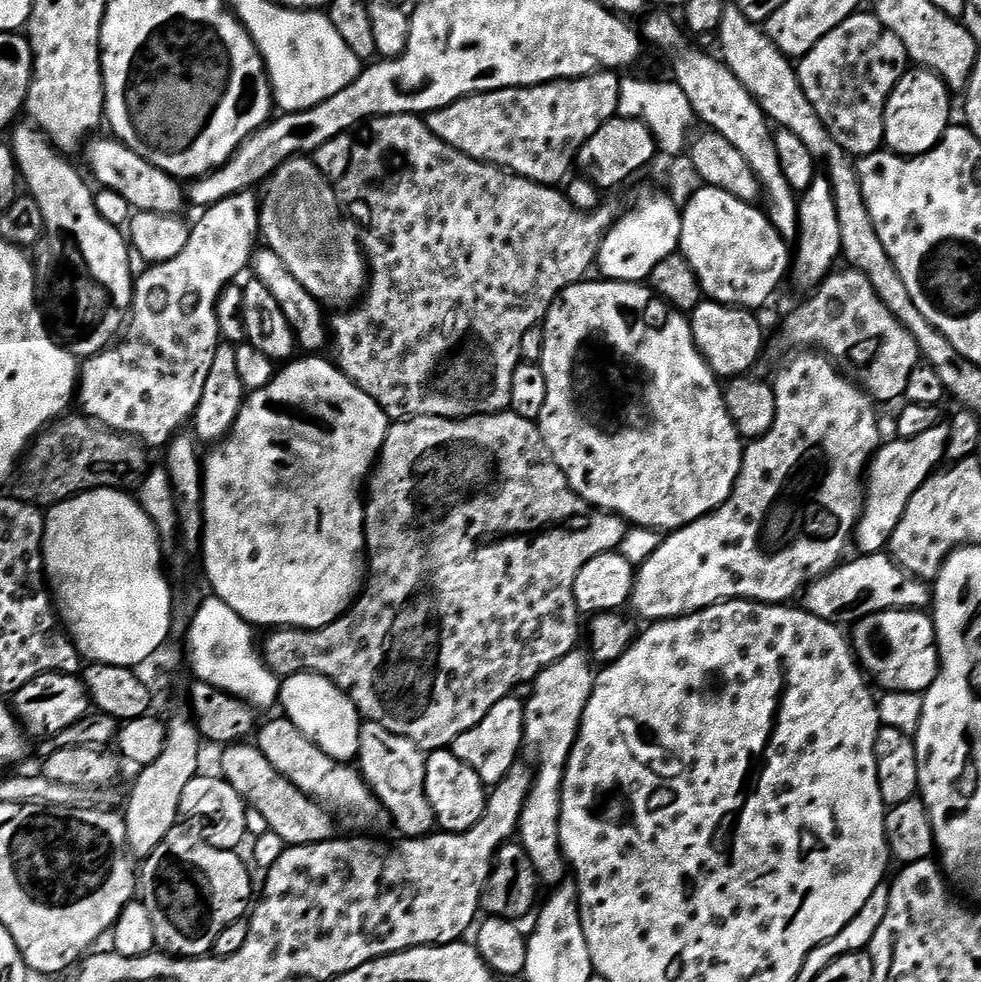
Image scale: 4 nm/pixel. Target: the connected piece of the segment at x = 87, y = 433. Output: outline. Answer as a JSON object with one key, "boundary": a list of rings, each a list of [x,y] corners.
{"boundary":[[[83,414],[72,415],[53,420],[28,445],[18,465],[15,499],[47,510],[53,504],[61,504],[63,500],[79,496],[81,492],[93,492],[96,488],[131,489],[131,484],[139,485],[148,475],[149,453],[139,440],[110,430]]]}

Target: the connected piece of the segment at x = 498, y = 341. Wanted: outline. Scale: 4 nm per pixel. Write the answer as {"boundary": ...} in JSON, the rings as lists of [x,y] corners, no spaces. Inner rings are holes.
{"boundary":[[[419,115],[374,116],[360,125],[352,141],[354,154],[350,158],[350,170],[335,185],[340,207],[349,217],[356,216],[360,208],[368,208],[368,225],[362,235],[362,247],[370,269],[370,283],[362,302],[349,307],[341,316],[331,317],[330,336],[336,340],[335,363],[340,371],[357,384],[393,421],[414,416],[437,416],[451,420],[463,420],[466,416],[487,416],[510,409],[510,378],[522,363],[520,347],[522,334],[537,327],[552,309],[555,300],[570,286],[581,283],[593,271],[600,255],[600,247],[609,228],[616,223],[618,211],[608,202],[601,203],[593,212],[578,210],[559,187],[527,180],[514,172],[506,172],[493,164],[483,164],[442,142],[428,129]]]}

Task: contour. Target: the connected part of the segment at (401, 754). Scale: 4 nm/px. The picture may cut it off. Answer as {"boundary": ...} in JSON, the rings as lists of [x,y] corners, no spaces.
{"boundary":[[[361,723],[358,771],[379,800],[381,809],[392,815],[401,837],[423,838],[436,828],[434,810],[426,798],[426,753],[410,738],[394,734],[386,726]]]}

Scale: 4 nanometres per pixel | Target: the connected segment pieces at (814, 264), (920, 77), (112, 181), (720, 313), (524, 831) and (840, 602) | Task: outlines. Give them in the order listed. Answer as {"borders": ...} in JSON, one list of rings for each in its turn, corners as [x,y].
{"borders":[[[[817,175],[812,185],[799,197],[798,203],[800,205],[800,231],[794,244],[794,259],[790,264],[790,280],[793,280],[800,288],[815,290],[837,267],[836,259],[839,261],[842,256],[842,229],[838,227],[838,210],[834,210],[832,183],[828,181],[827,175]]],[[[919,66],[905,72],[894,86],[884,119],[884,142],[887,151],[898,156],[921,156],[939,142],[950,127],[952,96],[947,84],[938,74]]],[[[115,138],[107,139],[96,140],[88,148],[88,168],[93,176],[91,179],[100,188],[109,188],[122,194],[122,198],[126,198],[126,202],[130,202],[130,206],[136,212],[153,212],[167,216],[183,213],[186,190],[177,177],[146,162],[146,158],[130,150],[122,141]]],[[[705,299],[690,314],[694,342],[717,378],[735,378],[751,373],[764,346],[764,328],[755,311],[717,304]]],[[[574,650],[566,654],[566,658],[558,658],[558,662],[546,666],[546,670],[539,672],[530,685],[532,693],[524,700],[523,747],[532,748],[534,775],[532,789],[526,798],[526,806],[522,810],[518,843],[526,850],[526,854],[530,854],[530,862],[534,862],[534,870],[541,885],[555,886],[565,883],[566,880],[564,876],[566,861],[563,852],[560,851],[560,791],[564,785],[564,771],[568,765],[570,750],[580,732],[582,714],[586,710],[586,702],[592,693],[593,679],[594,664],[589,653],[584,650]]],[[[873,552],[871,554],[860,554],[855,558],[857,560],[850,561],[851,559],[849,559],[847,562],[837,564],[831,572],[827,572],[826,575],[813,580],[804,589],[802,593],[802,607],[805,612],[814,614],[823,620],[829,620],[831,624],[837,626],[848,626],[857,620],[861,620],[864,616],[869,616],[882,610],[890,610],[891,608],[924,610],[929,607],[929,585],[916,576],[911,576],[906,569],[899,568],[891,556],[884,552]]]]}

